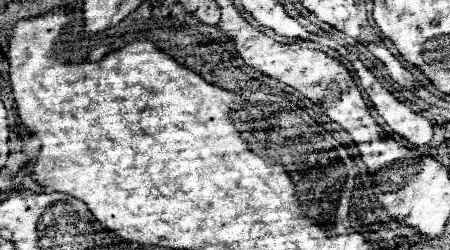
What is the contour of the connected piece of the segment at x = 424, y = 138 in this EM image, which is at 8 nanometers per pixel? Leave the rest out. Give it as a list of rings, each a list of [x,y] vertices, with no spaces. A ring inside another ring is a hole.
[[[347,55],[347,59],[351,61],[355,75],[359,77],[365,93],[369,95],[371,105],[381,115],[381,119],[389,125],[389,129],[395,135],[407,139],[413,147],[427,145],[433,139],[431,121],[425,119],[421,113],[411,111],[405,103],[399,103],[385,87],[381,87],[381,83],[373,77],[369,69],[365,69],[365,65],[357,57]]]

